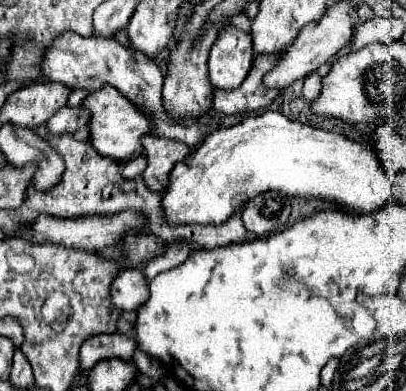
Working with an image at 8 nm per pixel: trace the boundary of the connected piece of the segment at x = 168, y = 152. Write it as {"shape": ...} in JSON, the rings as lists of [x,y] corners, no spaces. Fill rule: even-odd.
{"shape":[[[143,135],[141,143],[145,147],[147,169],[143,171],[143,179],[151,191],[163,191],[167,187],[167,177],[175,163],[185,161],[191,153],[189,145],[179,141],[163,141],[155,135]]]}

